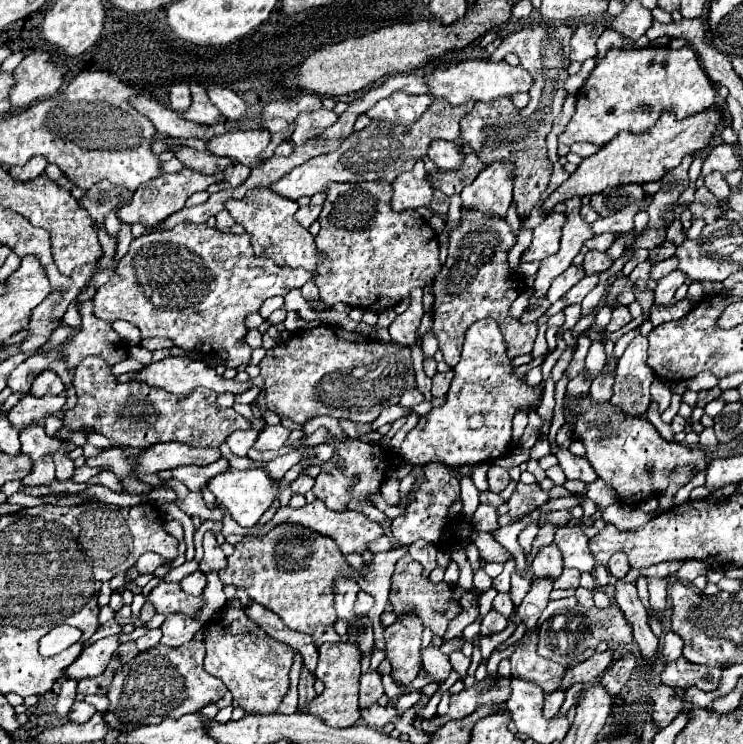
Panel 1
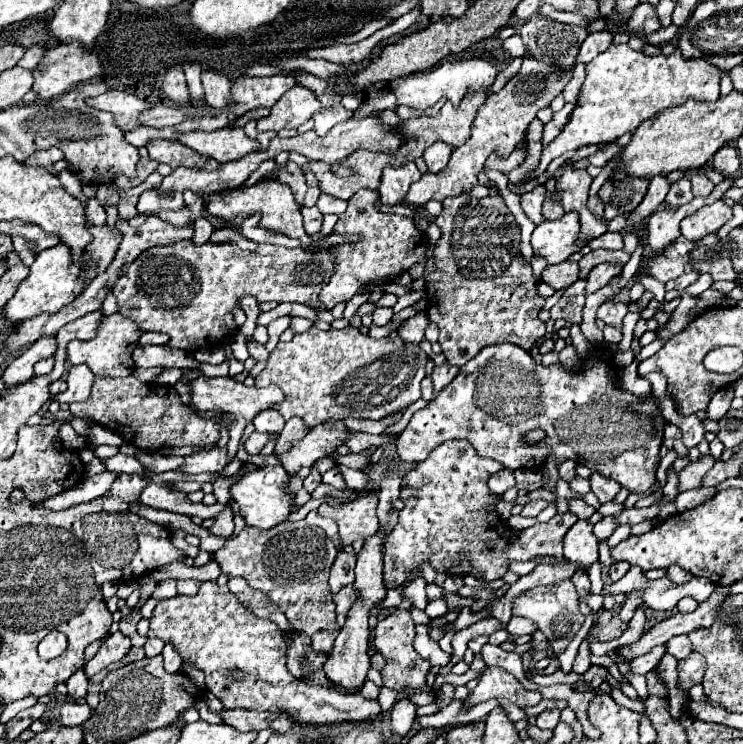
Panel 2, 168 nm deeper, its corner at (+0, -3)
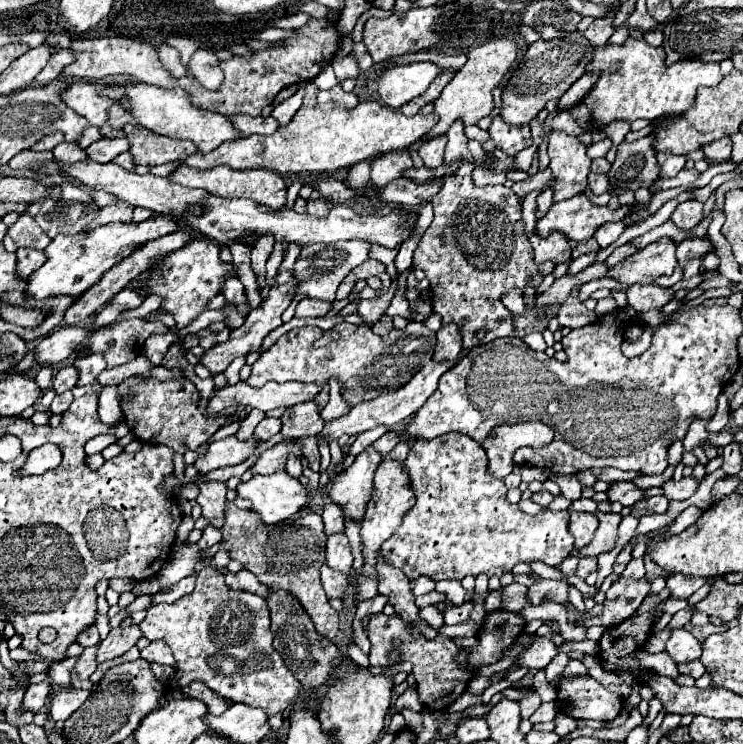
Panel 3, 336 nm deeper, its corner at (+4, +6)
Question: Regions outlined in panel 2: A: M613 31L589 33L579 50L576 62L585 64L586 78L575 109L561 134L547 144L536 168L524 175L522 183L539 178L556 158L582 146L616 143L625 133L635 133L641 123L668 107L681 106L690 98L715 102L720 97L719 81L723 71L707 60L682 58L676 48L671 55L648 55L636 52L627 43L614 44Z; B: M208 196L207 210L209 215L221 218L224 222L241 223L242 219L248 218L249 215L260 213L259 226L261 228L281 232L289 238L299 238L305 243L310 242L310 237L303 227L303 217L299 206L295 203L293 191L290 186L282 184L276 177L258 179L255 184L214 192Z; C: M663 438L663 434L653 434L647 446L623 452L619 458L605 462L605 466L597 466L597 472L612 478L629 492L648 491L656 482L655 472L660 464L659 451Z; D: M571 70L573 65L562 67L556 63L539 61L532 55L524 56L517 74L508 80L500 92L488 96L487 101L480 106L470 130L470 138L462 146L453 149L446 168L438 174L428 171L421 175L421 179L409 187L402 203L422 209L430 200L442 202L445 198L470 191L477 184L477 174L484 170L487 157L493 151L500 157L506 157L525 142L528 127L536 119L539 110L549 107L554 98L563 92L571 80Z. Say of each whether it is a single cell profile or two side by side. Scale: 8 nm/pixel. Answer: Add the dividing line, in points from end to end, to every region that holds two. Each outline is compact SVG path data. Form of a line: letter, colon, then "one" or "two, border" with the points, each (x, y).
A: two, border (611, 42), (602, 52), (585, 64)
B: one
C: one
D: one

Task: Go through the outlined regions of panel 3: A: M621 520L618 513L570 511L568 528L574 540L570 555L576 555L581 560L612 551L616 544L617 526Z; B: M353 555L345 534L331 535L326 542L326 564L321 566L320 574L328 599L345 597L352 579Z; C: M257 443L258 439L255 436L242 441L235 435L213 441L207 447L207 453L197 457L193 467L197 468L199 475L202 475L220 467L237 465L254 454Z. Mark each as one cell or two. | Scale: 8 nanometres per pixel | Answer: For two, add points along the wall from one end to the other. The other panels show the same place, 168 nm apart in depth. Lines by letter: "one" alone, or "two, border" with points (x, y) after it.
A: two, border (594, 513), (598, 522), (592, 538), (584, 546), (574, 548)
B: two, border (325, 564), (334, 570), (349, 575)
C: one

